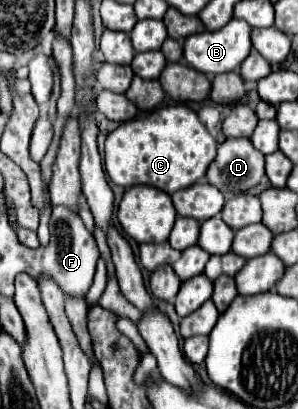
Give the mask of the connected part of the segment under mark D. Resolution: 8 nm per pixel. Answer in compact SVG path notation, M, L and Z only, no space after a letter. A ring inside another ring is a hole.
M226 139L208 167L208 183L220 193L246 193L264 177L264 155L246 139Z

